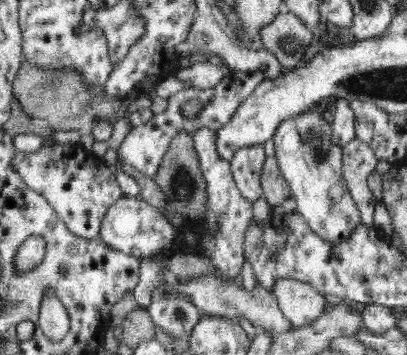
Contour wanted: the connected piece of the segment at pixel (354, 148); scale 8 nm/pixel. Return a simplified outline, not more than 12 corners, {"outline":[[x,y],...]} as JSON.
{"outline":[[355,138],[342,148],[342,177],[374,227],[377,200],[366,177],[377,163],[372,149]]}

